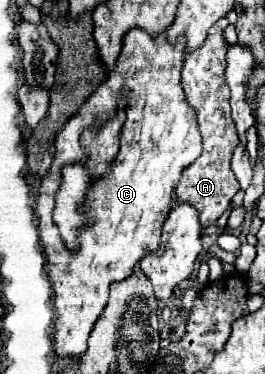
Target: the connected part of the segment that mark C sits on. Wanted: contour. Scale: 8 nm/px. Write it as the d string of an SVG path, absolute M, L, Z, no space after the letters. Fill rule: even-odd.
M142 28L128 30L108 80L96 88L92 98L88 98L60 134L56 134L54 158L40 186L36 214L40 218L38 230L46 254L46 270L54 288L54 352L60 358L74 358L86 352L86 340L92 326L108 302L110 284L132 274L146 250L156 250L160 226L172 202L176 182L180 180L184 166L192 164L202 154L196 112L186 102L180 82L184 48L186 36L168 42L166 32L150 36ZM130 92L132 98L126 106L120 152L110 166L108 178L96 182L92 194L88 194L88 214L92 214L92 222L80 230L80 248L68 250L52 220L54 194L56 186L60 186L60 166L84 158L84 148L80 146L82 130L112 118L112 114L116 114L116 98Z

